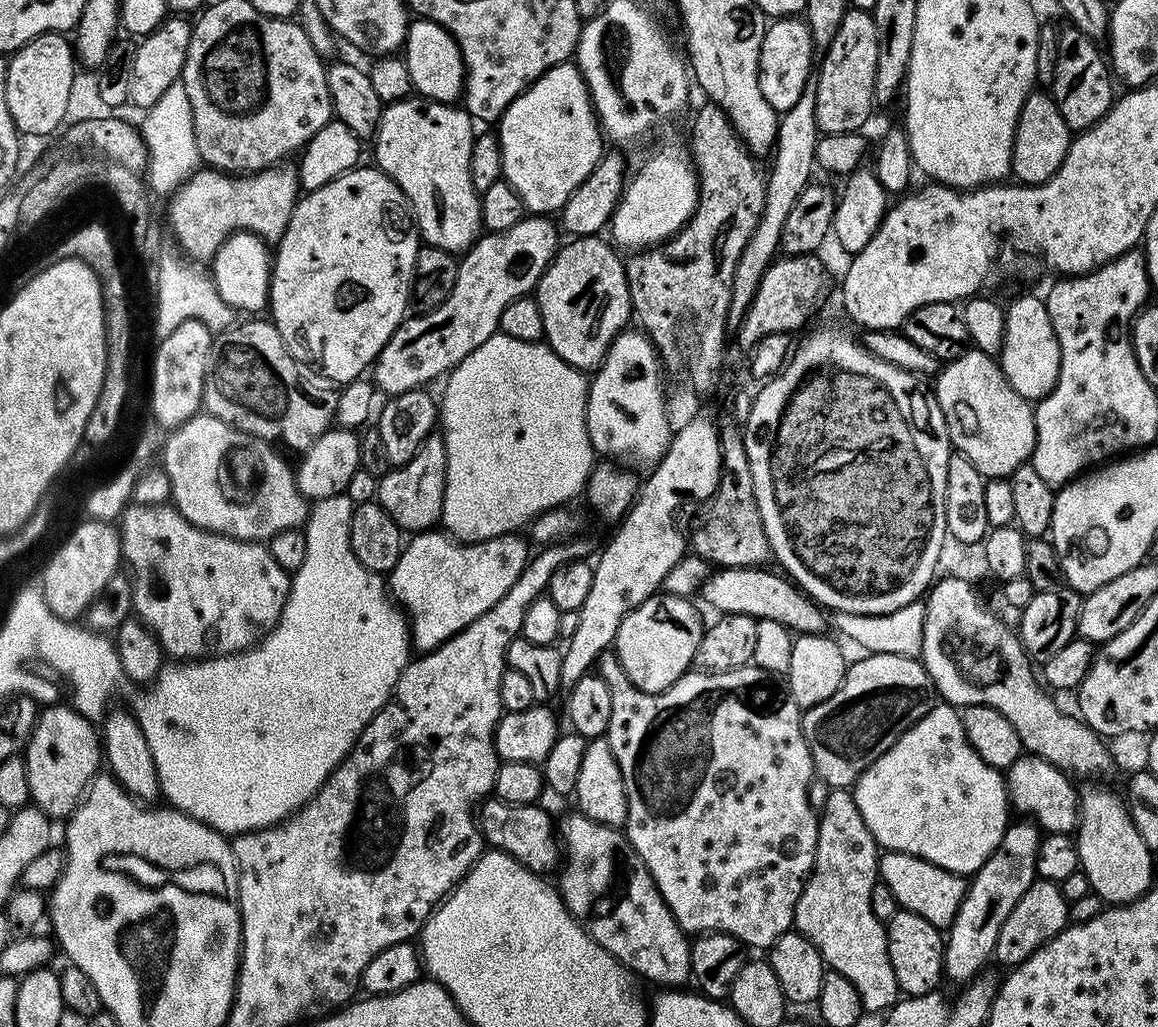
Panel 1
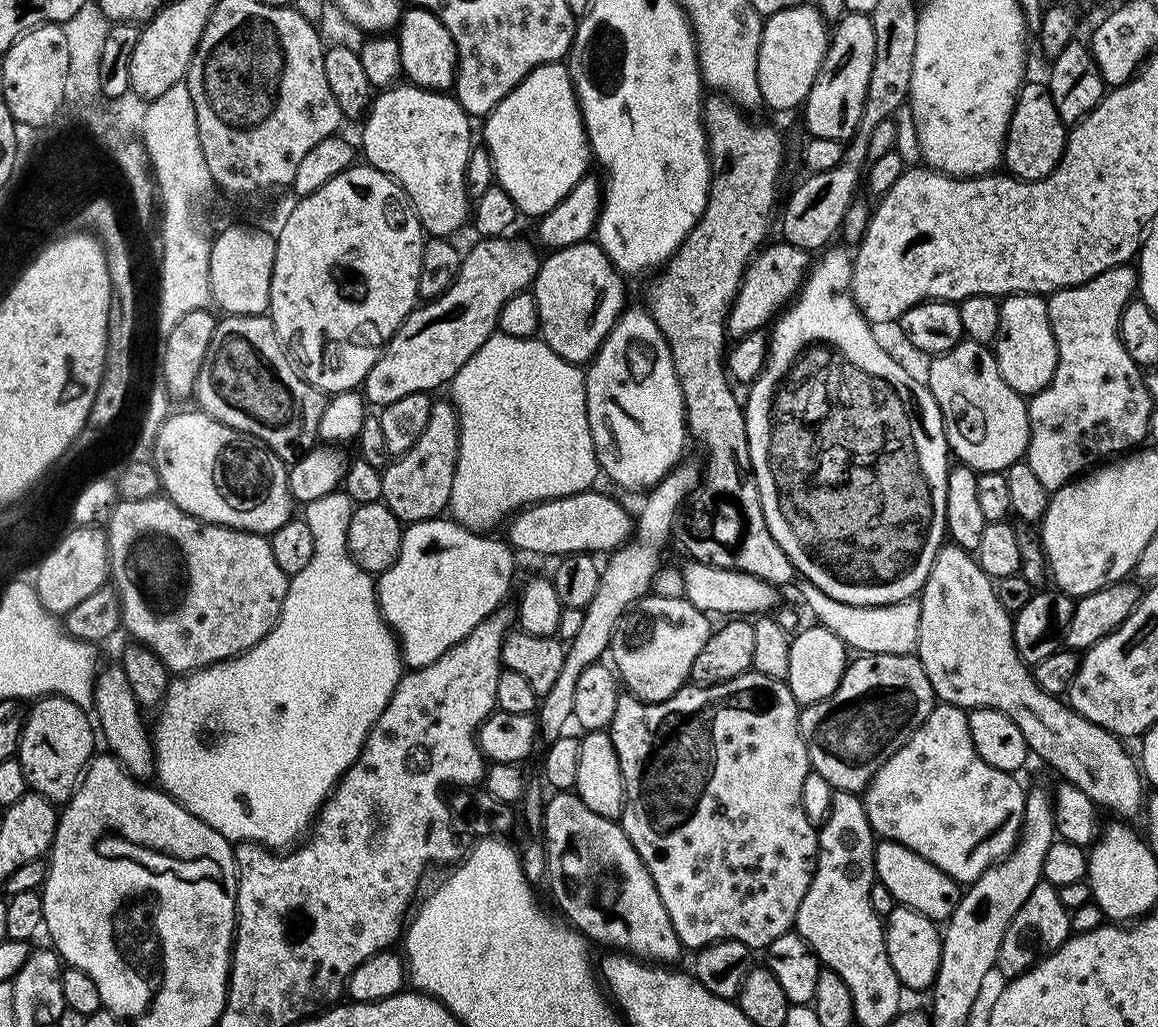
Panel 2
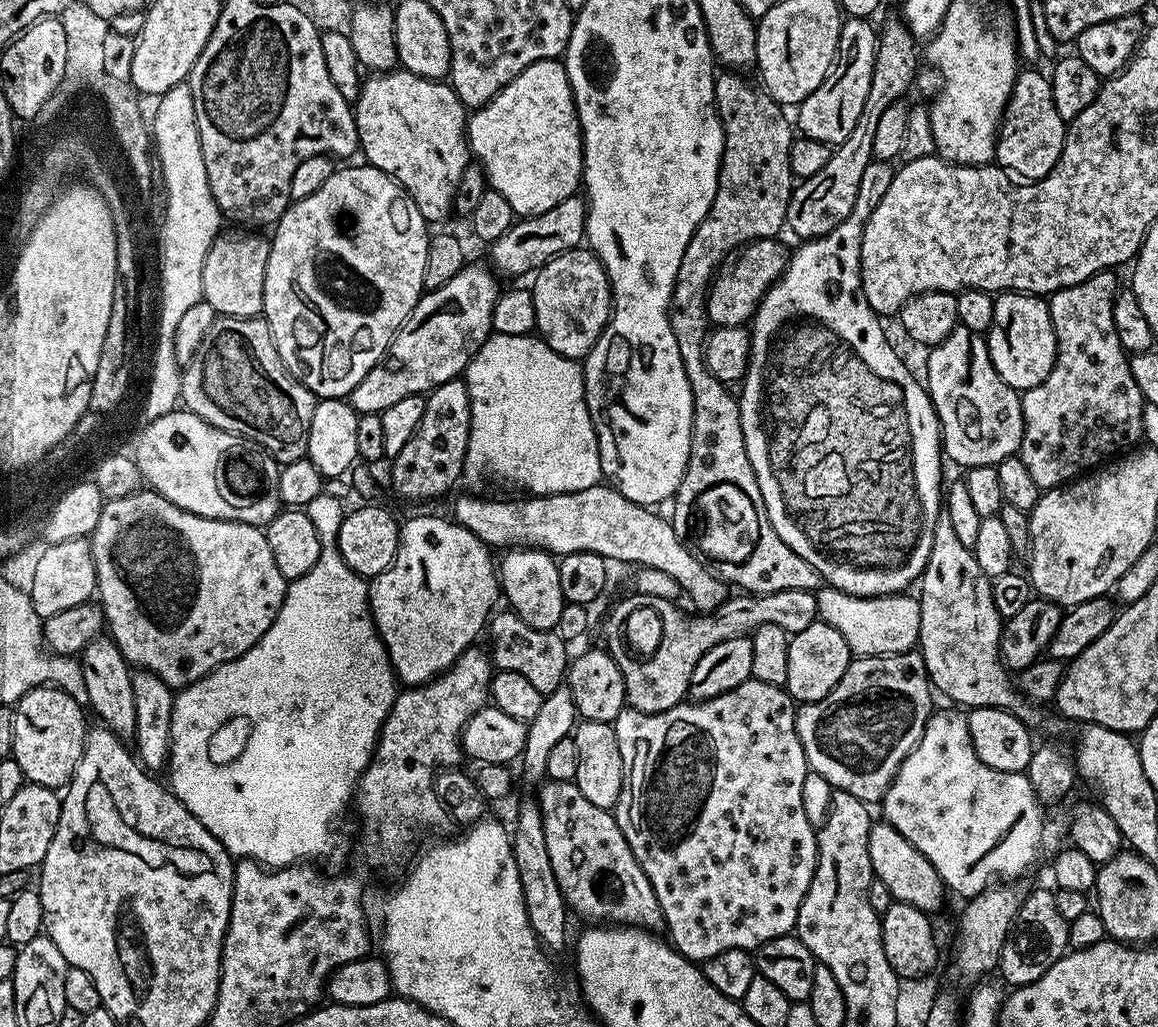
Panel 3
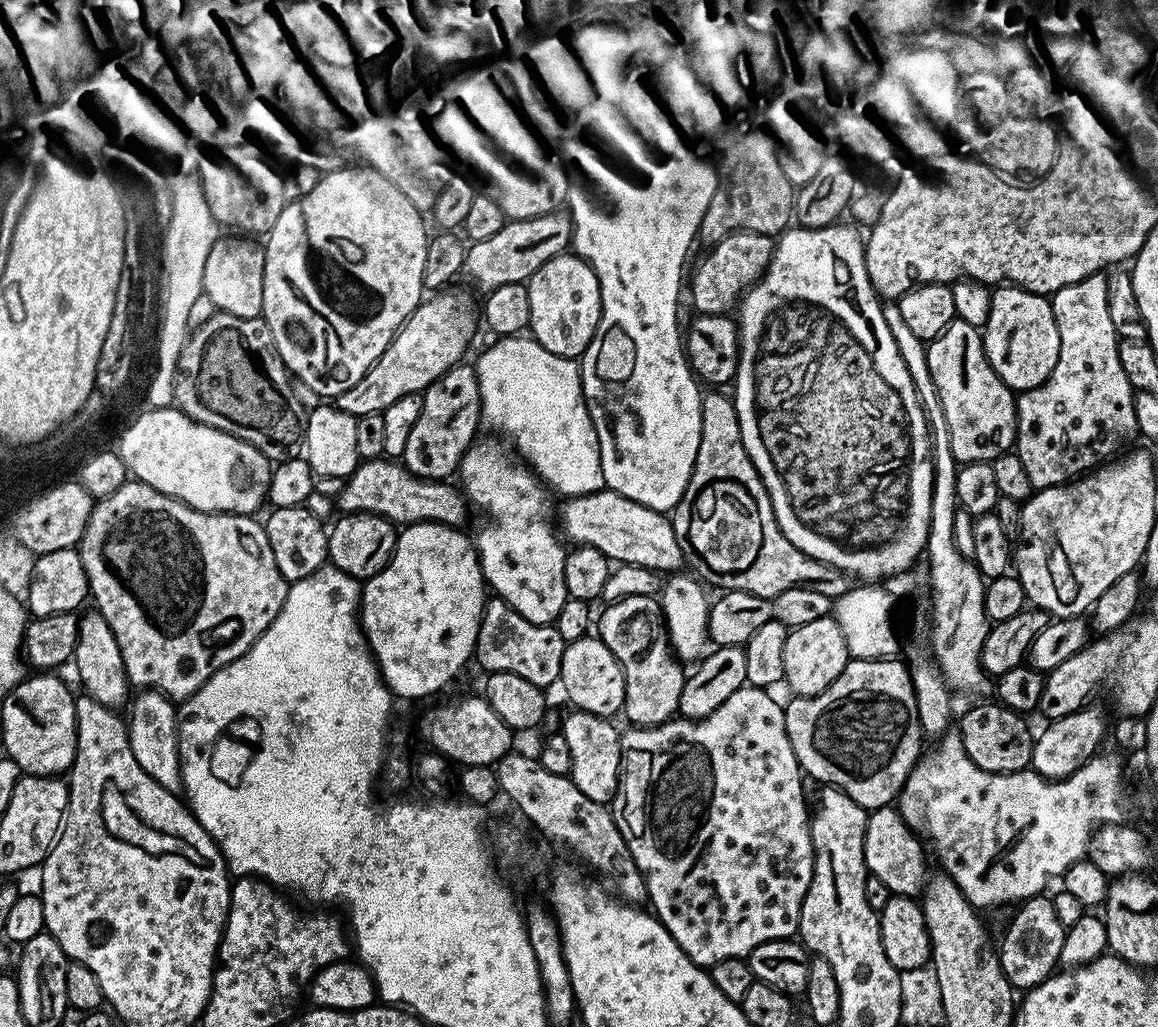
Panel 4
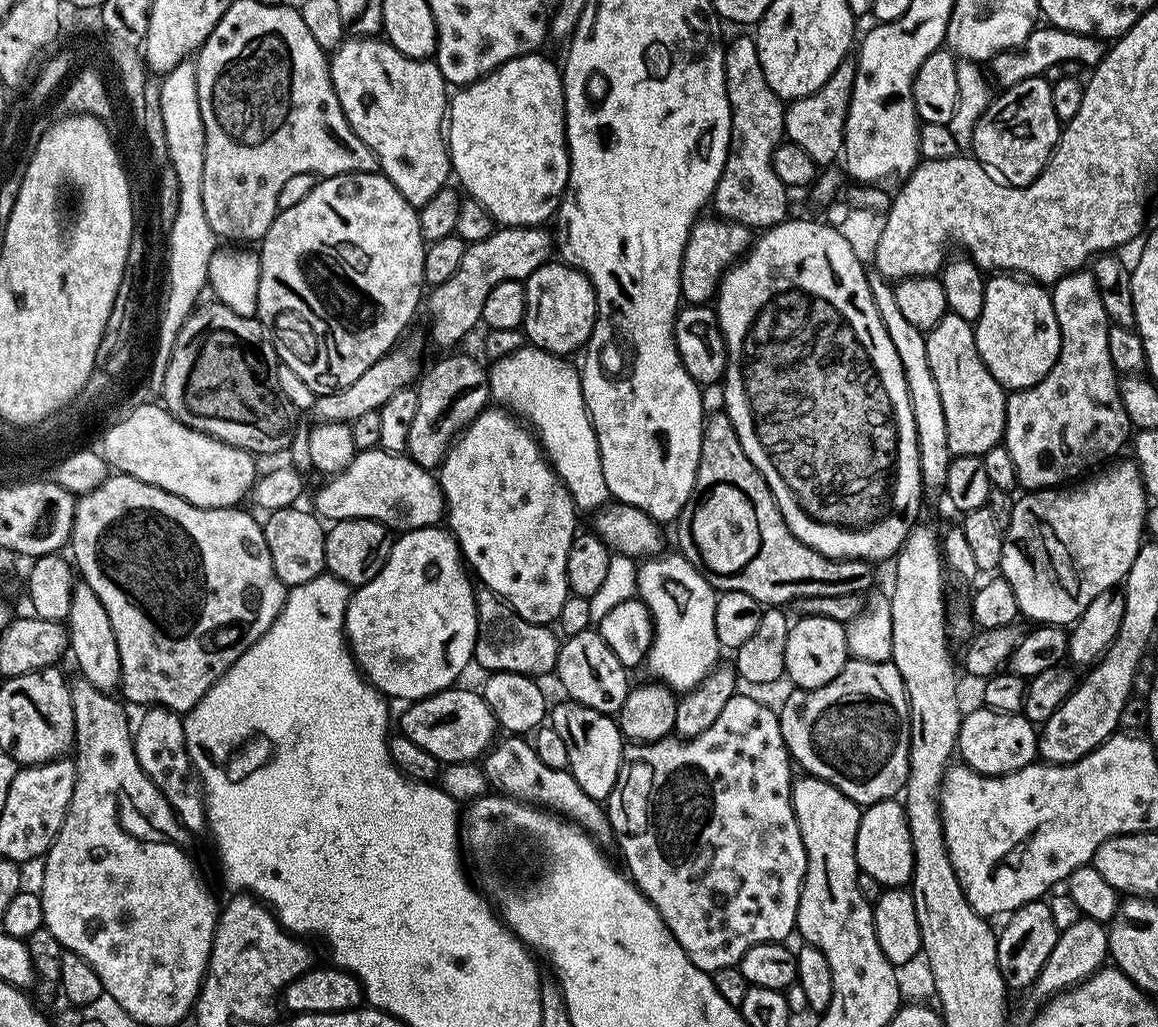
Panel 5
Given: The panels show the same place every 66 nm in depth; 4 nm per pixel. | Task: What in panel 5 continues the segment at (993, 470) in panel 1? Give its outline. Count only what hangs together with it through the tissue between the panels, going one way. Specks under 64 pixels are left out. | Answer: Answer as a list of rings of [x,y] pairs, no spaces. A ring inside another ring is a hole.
[[[946,315],[938,326],[926,336],[926,358],[930,358],[930,370],[934,370],[934,382],[938,382],[938,394],[942,394],[942,410],[946,413],[946,442],[950,442],[953,456],[985,456],[995,444],[1001,443],[1006,426],[1006,389],[990,374],[982,362],[976,345],[976,333],[967,320]]]

